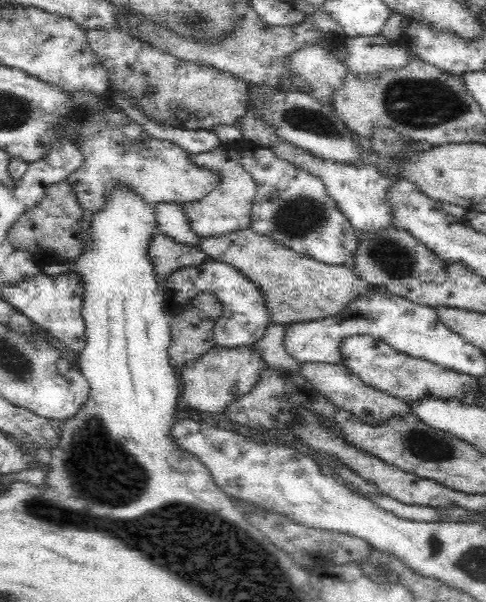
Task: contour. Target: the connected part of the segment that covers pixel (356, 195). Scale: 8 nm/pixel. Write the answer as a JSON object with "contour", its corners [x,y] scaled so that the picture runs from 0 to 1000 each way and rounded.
{"contour":[[[572,231],[553,248],[570,262],[605,271],[609,277],[663,297],[673,322],[730,382],[772,385],[780,380],[813,380],[809,352],[802,350],[800,312],[817,299],[798,297],[780,287],[772,272],[708,274],[704,269],[669,267],[665,262],[636,256],[628,248]]]}

